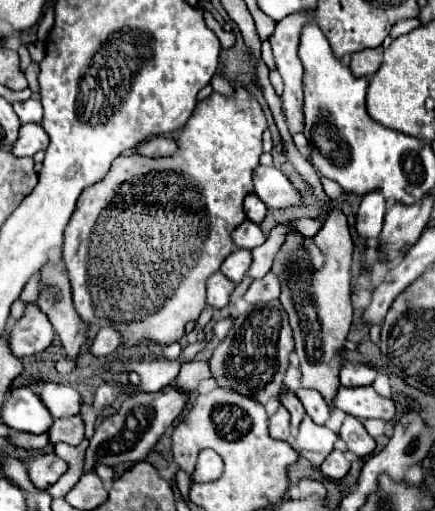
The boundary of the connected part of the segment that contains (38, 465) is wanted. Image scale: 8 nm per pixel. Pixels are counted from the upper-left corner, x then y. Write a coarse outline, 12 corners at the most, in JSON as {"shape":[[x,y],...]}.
{"shape":[[55,454],[21,462],[37,490],[47,490],[67,470]]}

